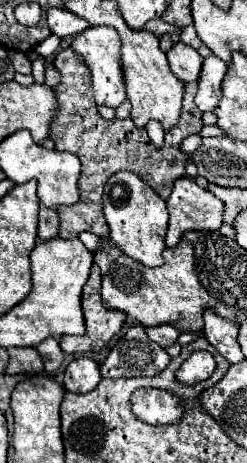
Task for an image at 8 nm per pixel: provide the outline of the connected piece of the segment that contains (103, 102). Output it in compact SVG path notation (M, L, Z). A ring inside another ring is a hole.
M93 26L93 28L87 28L79 36L75 36L73 42L71 42L71 50L75 54L79 54L83 64L91 70L91 76L93 76L93 98L95 98L97 106L117 108L127 98L123 80L121 80L119 46L121 46L121 42L119 42L117 30L111 28L111 26Z

